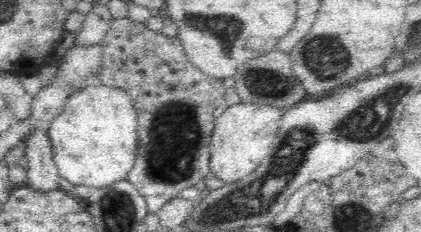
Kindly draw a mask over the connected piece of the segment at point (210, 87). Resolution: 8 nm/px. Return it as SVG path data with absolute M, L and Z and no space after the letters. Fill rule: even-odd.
M116 18L110 24L110 30L101 40L103 48L101 69L97 83L114 86L131 94L132 103L138 114L138 152L134 168L127 180L146 199L148 212L157 213L171 198L185 189L196 186L206 176L212 175L210 169L210 142L215 121L225 112L223 81L207 76L195 68L184 52L181 40L176 36L167 36L160 31L148 29L146 24L138 24L132 19Z

